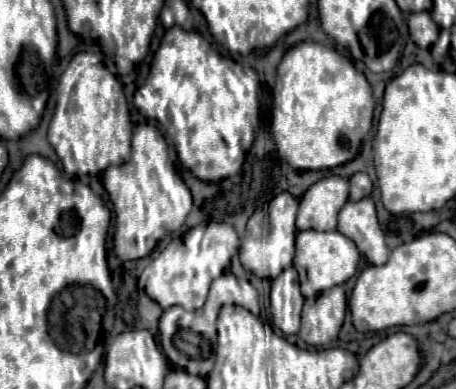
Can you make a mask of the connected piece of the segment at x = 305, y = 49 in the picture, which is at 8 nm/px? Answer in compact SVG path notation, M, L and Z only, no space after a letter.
M300 42L284 54L273 88L271 132L279 159L294 170L326 170L350 162L358 154L364 134L372 128L372 114L374 96L366 76L334 48L318 42Z

